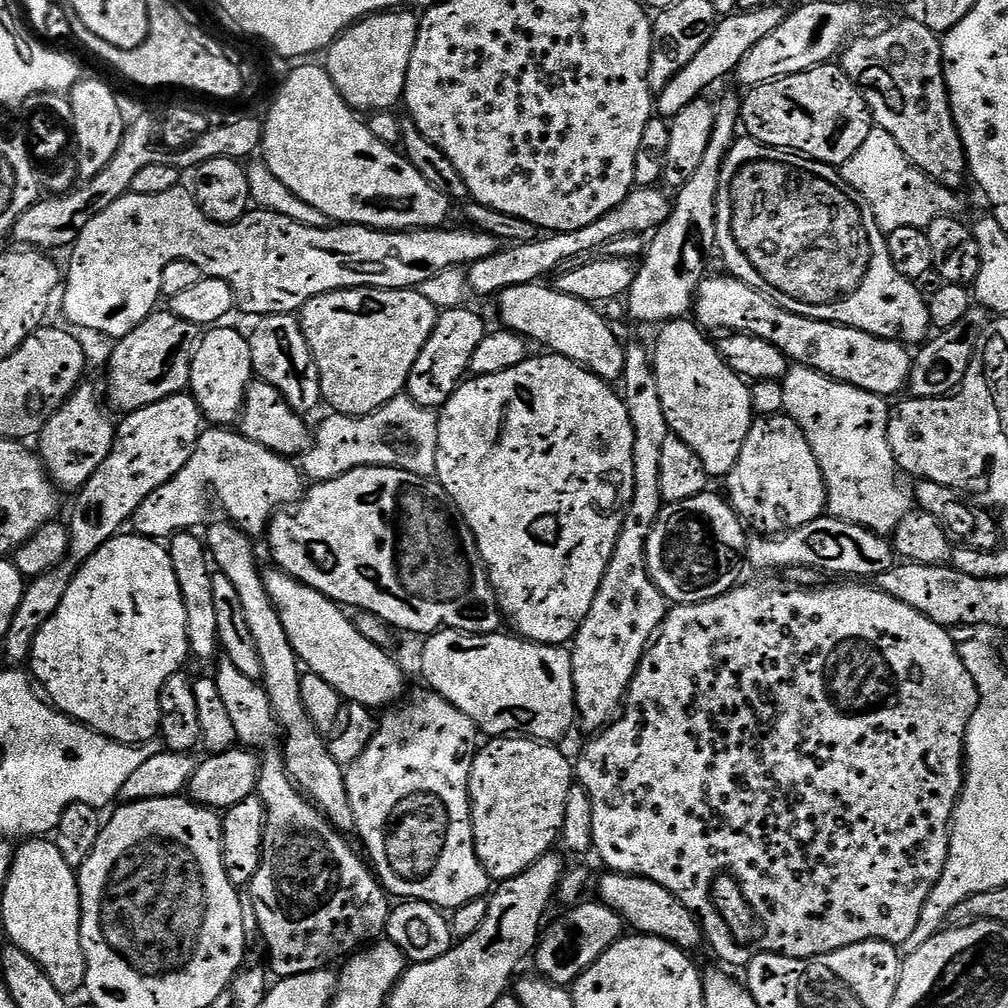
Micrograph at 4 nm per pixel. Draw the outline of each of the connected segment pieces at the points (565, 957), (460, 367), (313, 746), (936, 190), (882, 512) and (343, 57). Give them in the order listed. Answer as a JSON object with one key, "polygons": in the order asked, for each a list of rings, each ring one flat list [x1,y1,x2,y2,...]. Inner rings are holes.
{"polygons":[[[592,898,569,907,565,916,560,916,552,925,541,931,540,939,534,949,535,971,555,984,571,986,576,979,584,973,607,948,625,935,626,923,621,916,610,906,600,903,599,899],[589,903,589,904,588,904],[549,927,549,928,548,928]],[[468,306,443,309,436,317,436,325,426,346,422,346,422,354,418,354,418,362,414,362,414,370,410,370,406,395,423,408,443,408,457,386,469,375,470,358,474,358,474,350,478,350,485,334,483,318,471,312]],[[231,522,223,523,207,525,206,547,211,563,218,569,219,575,230,578,242,602,242,614,246,618,246,626,250,626,250,634,258,650,262,683,270,698,276,721,282,729,288,774,293,784,328,817,334,827,345,834,351,833,356,827,356,819,344,785,345,769,334,758,325,733,316,728,310,714,306,714,300,681,302,665,296,657,294,646,290,646,290,638,286,638,286,626,282,626,282,618,278,618,274,602,266,590,264,572,256,565,256,552,252,549,253,537]],[[873,127,866,141,845,164,839,165,840,177,870,206,878,226,885,234,902,230,902,226,927,229,940,216,959,213,960,200,951,188,935,184,920,168,906,158,894,136]],[[801,364,789,367,782,383,784,386,784,412,791,420,798,422,798,426,804,431,806,438,810,442,810,450,814,450,814,458,818,458,818,466,822,470,822,478,824,479,826,494,828,495,827,515,838,518,839,520,845,520,846,522,854,522,858,526,870,529,872,532,879,532,881,534,895,533,903,516,914,508,914,496,909,489,908,492,904,489,904,484,900,481,902,476,897,469,896,459,890,450,890,442,888,441,889,401,883,396,875,396,866,390,858,390,858,386,840,384,837,380,832,380,829,376,824,376,822,373,815,372,814,369,807,368]],[[415,11,378,12,356,21,328,47,323,67,328,69,338,94,353,110,360,114,387,112,401,103,419,29,420,16]]]}

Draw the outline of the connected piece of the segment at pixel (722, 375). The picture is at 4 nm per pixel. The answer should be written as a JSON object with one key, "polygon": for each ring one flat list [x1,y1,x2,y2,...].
{"polygon":[[681,318,678,320,669,320,668,323,659,325,658,332,660,332,660,337,657,338,656,345,651,345,650,348,650,363,654,374,658,378,658,398,662,398,662,414,666,414,666,422,668,423,671,435,678,437,682,442,686,442,686,446,690,446,694,450,694,454,698,454,698,458,702,458,702,466,708,471,709,477,727,477,728,472,734,470,734,462,738,462,738,458,742,454,742,446,746,442,746,434,752,428,754,413,752,411,751,387,749,387,739,374,734,370,730,370,730,366,726,366,726,362,720,356,719,347,713,341,711,344,704,337,707,335,691,319]]}

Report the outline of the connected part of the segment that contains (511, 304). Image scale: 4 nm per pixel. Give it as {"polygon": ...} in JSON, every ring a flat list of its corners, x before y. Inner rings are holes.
{"polygon":[[537,282,526,286,510,286,498,297,503,327,516,332,533,345,545,344,549,353,564,356,570,362,594,373,600,380,619,381,624,369,625,345,620,345,616,332,604,321,603,311,570,294,562,294,554,286]]}

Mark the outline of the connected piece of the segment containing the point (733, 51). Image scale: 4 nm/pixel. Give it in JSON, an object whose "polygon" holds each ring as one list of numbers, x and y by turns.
{"polygon":[[767,4,725,15,717,23,714,34,710,34,710,42,706,42,706,46,702,46,702,50,694,54,694,59,689,64,678,70,678,74,674,74,674,78,670,78,670,82,666,82,666,86,655,97,655,111,659,115,661,112,665,118,682,114,682,110,686,110,690,102,701,99,707,93,704,91,711,84,718,83,723,76,731,77,742,58,746,58,746,54,750,54,750,50,754,50,754,46,758,46,758,42,762,42,762,38,766,38,770,30,778,30,778,26,784,21,785,9,780,9,776,4]]}

